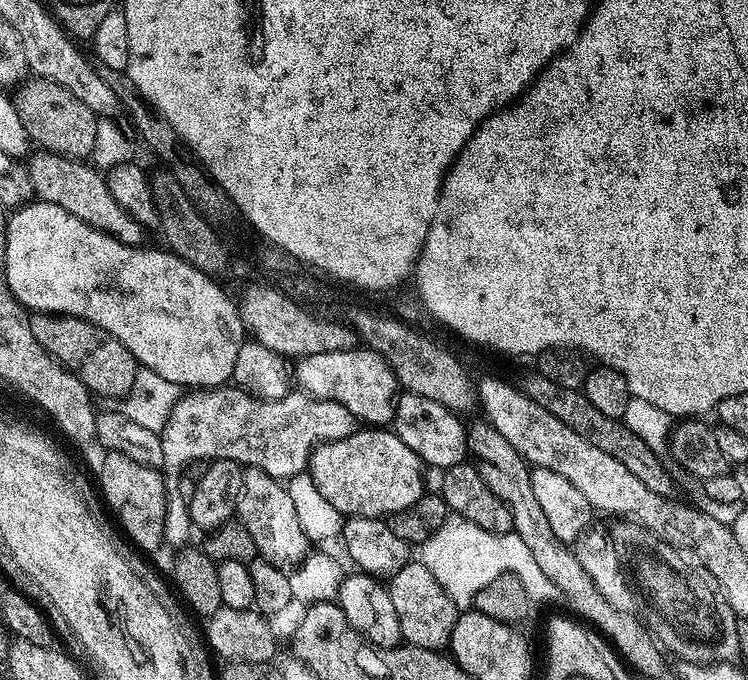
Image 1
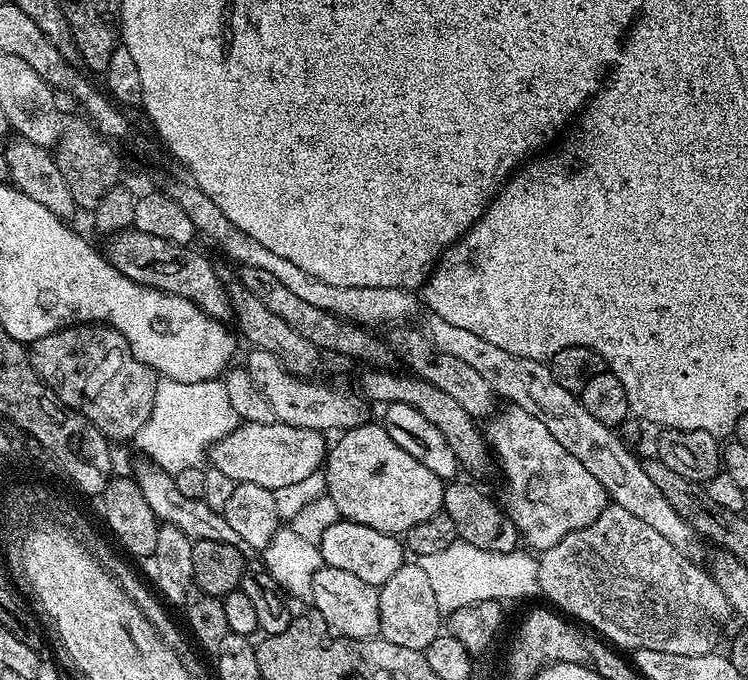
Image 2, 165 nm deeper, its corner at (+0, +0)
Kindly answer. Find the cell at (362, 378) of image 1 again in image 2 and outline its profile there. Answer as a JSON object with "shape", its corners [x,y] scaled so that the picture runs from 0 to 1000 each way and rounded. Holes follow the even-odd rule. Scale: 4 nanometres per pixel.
{"shape":[[[338,510],[334,518],[329,543],[337,565],[354,582],[373,622],[422,631],[434,638],[443,638],[448,629],[464,632],[493,622],[491,600],[493,596],[480,575],[469,576],[465,571],[426,565],[426,557],[422,556],[394,553],[360,515]]]}

